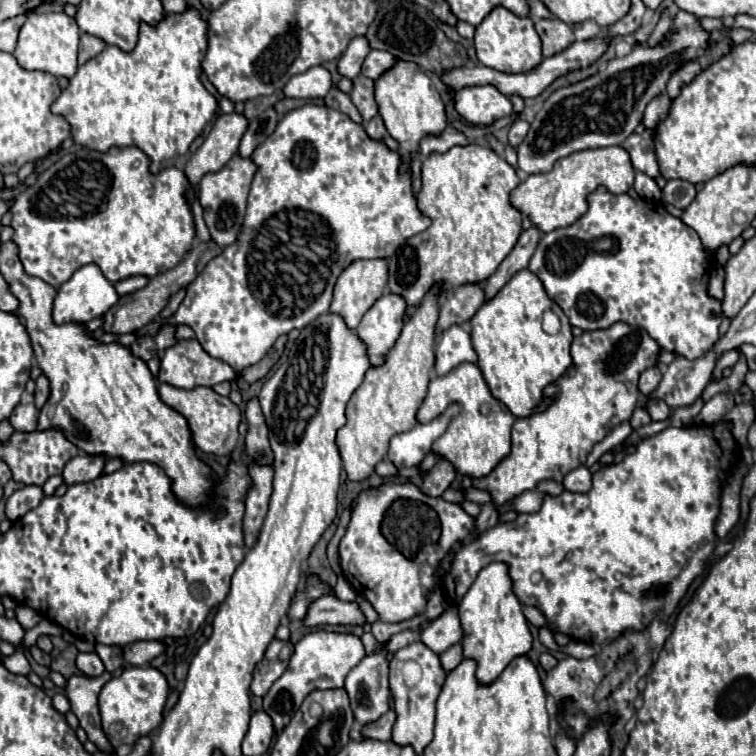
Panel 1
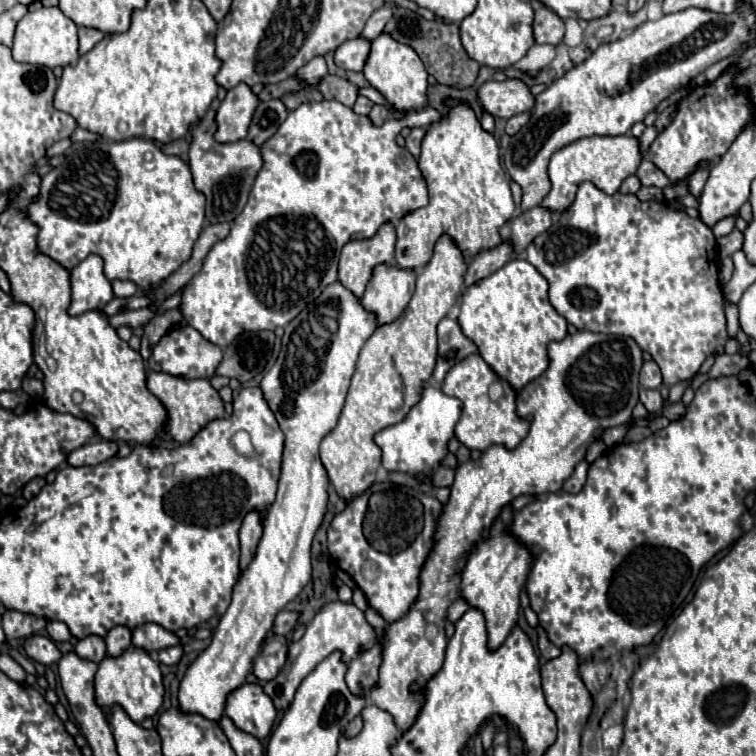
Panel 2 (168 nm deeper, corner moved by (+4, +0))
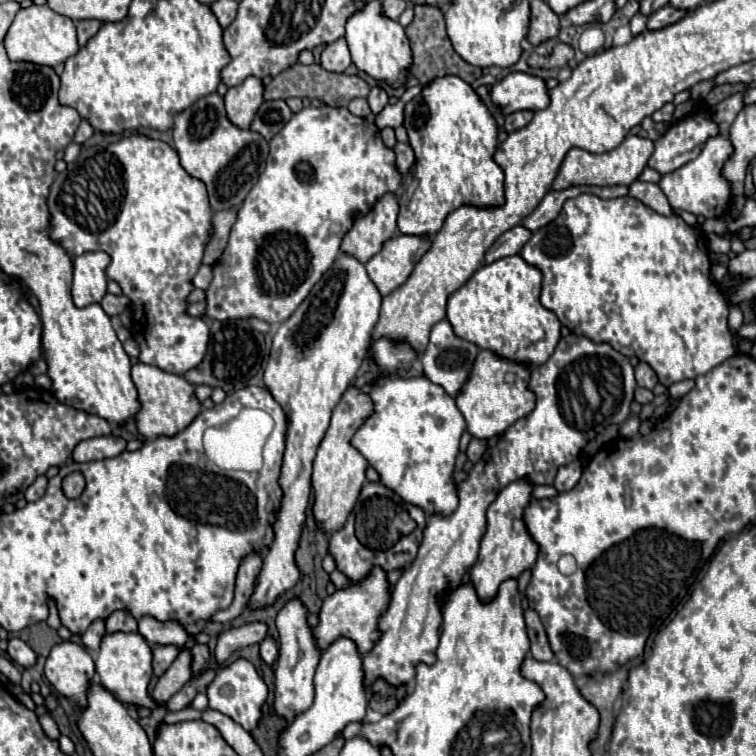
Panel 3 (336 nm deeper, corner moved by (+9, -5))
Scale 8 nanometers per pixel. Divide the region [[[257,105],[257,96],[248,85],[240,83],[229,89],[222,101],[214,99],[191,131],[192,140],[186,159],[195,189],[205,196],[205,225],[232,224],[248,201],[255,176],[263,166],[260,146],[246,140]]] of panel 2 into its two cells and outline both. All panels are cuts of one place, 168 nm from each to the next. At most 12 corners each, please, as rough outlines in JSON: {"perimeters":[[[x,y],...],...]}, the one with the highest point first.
{"perimeters":[[[248,85],[229,89],[216,111],[215,141],[246,138],[257,105]],[[219,99],[186,156],[205,225],[232,224],[263,166],[246,138],[215,141]]]}

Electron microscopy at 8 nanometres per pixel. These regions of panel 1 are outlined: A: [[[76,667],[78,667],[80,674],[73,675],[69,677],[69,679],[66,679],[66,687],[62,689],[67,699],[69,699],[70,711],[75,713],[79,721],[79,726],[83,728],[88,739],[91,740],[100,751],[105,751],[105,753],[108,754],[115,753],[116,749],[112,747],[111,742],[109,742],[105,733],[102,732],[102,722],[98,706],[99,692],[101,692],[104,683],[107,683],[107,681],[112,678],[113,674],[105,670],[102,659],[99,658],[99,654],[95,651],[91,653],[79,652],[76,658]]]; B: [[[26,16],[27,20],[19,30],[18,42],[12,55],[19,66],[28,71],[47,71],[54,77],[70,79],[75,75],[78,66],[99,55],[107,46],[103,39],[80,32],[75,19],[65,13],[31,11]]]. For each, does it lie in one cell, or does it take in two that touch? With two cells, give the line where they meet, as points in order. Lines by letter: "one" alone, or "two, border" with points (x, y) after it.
A: two, border (106, 670), (96, 676), (80, 674)
B: two, border (80, 32), (77, 44), (78, 65)

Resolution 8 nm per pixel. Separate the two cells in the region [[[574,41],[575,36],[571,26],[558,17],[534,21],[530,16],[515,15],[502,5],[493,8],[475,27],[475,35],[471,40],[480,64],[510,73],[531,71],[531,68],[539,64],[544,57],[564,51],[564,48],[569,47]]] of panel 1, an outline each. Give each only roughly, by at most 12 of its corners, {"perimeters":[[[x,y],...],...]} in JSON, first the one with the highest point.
{"perimeters":[[[497,5],[475,27],[479,63],[531,71],[544,59],[530,16]],[[558,17],[538,19],[534,27],[544,57],[575,41],[571,26]]]}

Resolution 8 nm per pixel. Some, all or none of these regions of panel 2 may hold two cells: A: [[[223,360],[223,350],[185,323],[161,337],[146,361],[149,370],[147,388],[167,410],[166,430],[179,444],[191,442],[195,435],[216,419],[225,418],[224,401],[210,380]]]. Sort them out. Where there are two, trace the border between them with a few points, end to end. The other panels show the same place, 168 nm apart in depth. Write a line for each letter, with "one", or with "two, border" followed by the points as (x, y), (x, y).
A: two, border (149, 371), (167, 372), (173, 376), (182, 376), (188, 379), (207, 378), (209, 380)

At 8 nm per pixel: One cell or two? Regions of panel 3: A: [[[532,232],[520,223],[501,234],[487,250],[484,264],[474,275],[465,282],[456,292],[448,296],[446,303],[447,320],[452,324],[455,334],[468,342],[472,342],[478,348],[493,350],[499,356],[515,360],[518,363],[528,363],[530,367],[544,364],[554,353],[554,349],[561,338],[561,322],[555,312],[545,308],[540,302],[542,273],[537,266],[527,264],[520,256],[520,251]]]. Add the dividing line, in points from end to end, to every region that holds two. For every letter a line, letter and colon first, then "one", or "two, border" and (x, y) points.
A: two, border (519, 253), (504, 255), (501, 258), (484, 264)

